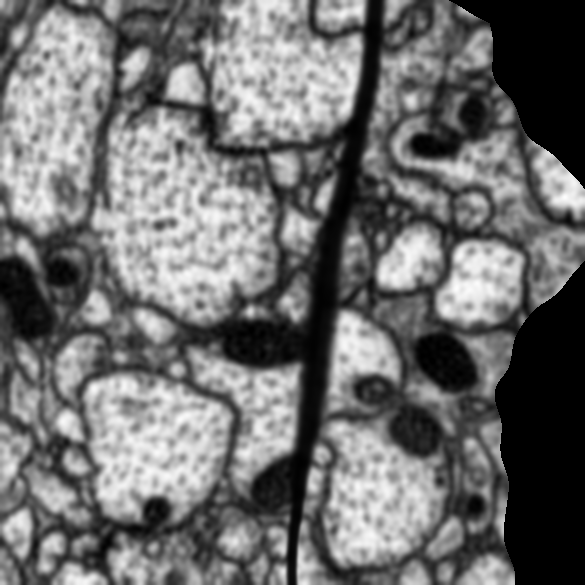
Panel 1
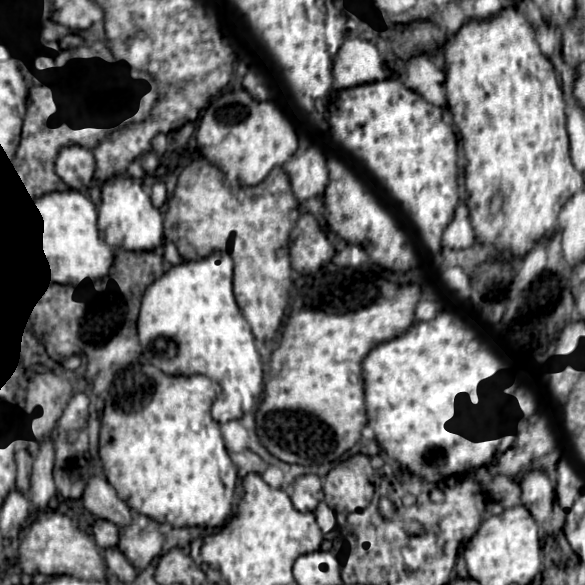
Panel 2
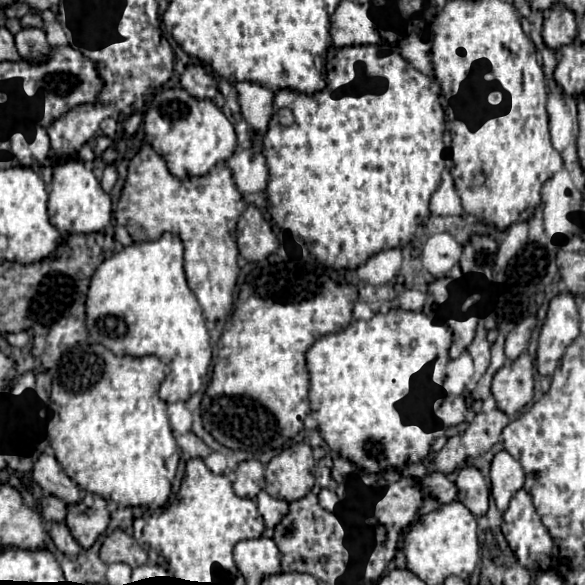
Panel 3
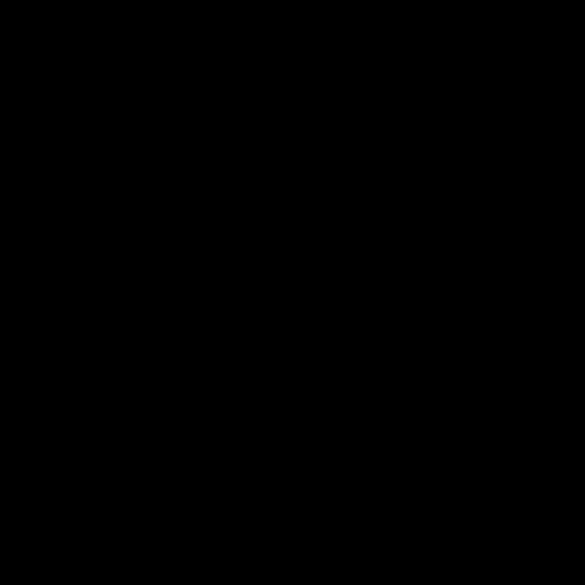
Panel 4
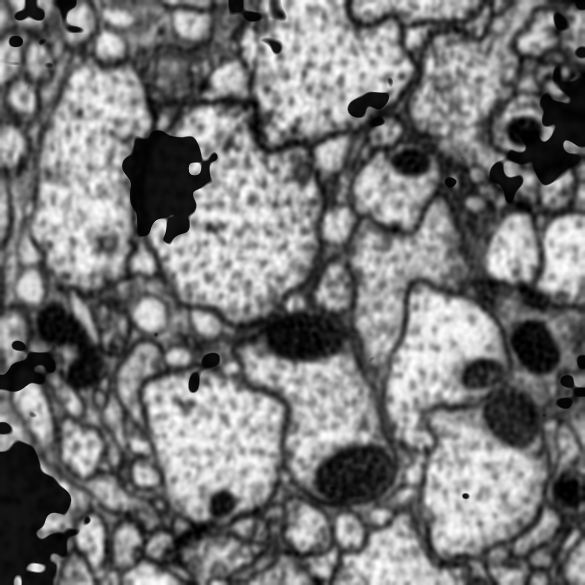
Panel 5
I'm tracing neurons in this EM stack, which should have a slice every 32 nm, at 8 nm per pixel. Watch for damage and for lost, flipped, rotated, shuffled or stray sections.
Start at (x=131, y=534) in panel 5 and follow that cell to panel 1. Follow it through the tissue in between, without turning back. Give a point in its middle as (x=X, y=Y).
(x=51, y=550)

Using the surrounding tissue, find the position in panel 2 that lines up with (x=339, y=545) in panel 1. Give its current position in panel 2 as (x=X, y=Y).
(x=220, y=501)

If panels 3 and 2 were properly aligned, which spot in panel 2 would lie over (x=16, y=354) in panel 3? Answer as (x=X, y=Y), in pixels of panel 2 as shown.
(x=69, y=377)

